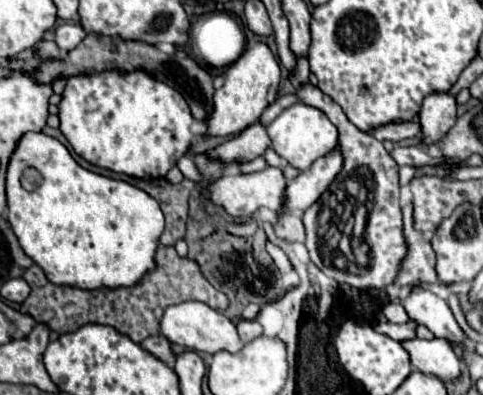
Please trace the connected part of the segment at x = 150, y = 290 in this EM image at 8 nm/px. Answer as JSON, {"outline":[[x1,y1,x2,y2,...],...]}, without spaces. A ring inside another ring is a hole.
{"outline":[[159,245,155,253,155,269,145,273,143,279,133,287,119,287,119,289,95,289,95,291,83,291,77,287,67,285,55,285,51,283,45,273,31,265,27,273,23,275,25,281,31,285,31,295,25,303,21,303,21,313,31,315,37,323,49,325,57,333,71,333,77,331,83,325,97,323,97,325,109,325,117,329,119,333,127,335,133,343,141,343,149,335,159,335,159,323,167,307,185,303,185,301,201,301,217,311,225,311,229,307,229,299,225,293,217,291,201,273,195,261,181,259,175,249,167,249,165,245]]}

